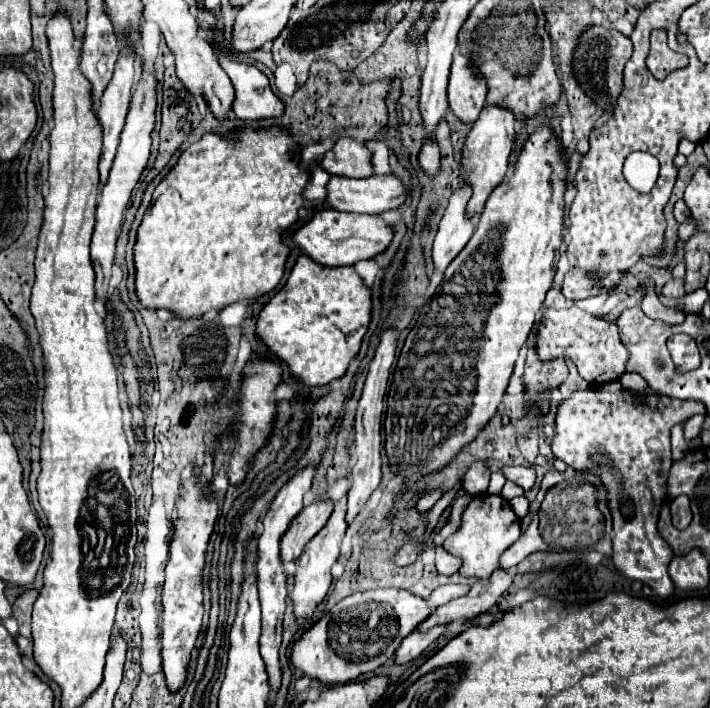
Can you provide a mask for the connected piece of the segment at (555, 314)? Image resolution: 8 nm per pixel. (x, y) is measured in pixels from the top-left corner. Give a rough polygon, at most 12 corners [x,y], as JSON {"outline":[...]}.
{"outline":[[543,309],[541,359],[573,359],[595,385],[625,373],[617,323]]}

